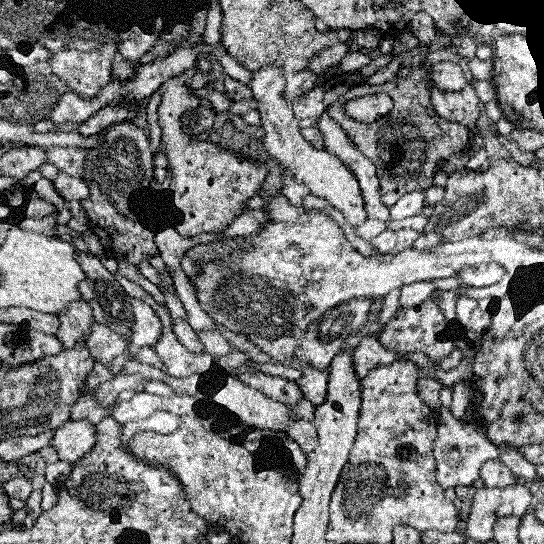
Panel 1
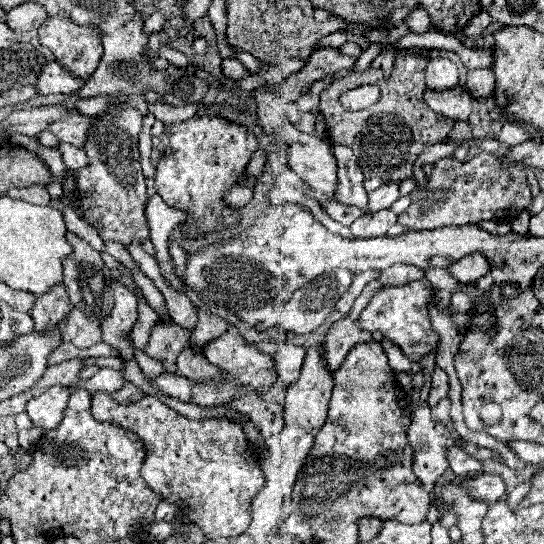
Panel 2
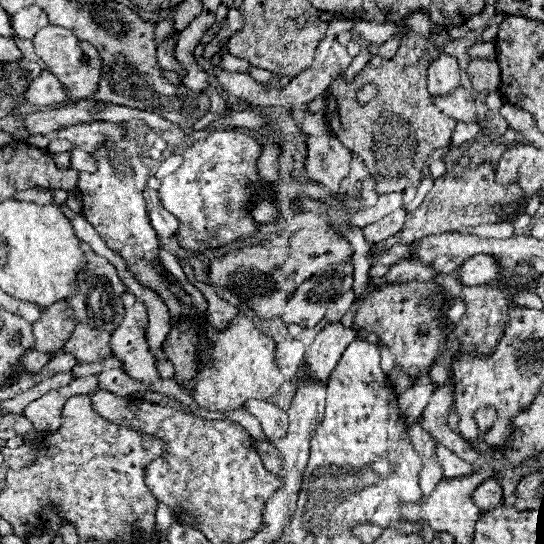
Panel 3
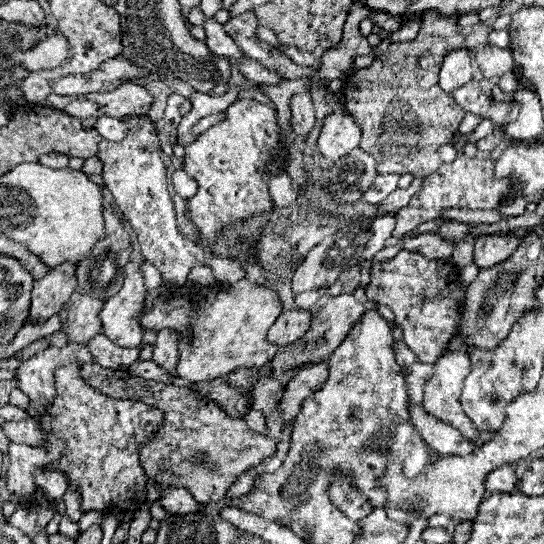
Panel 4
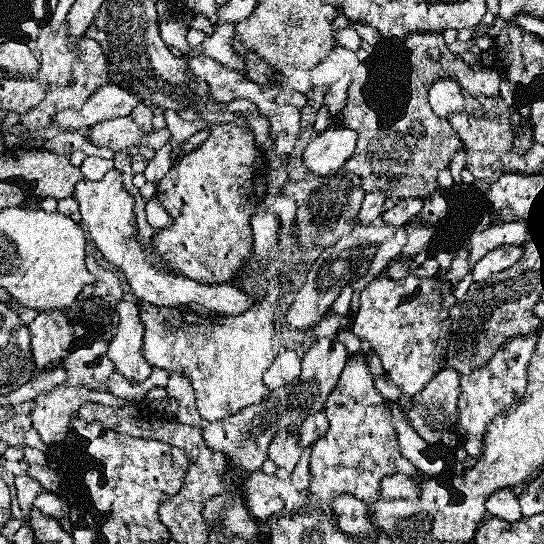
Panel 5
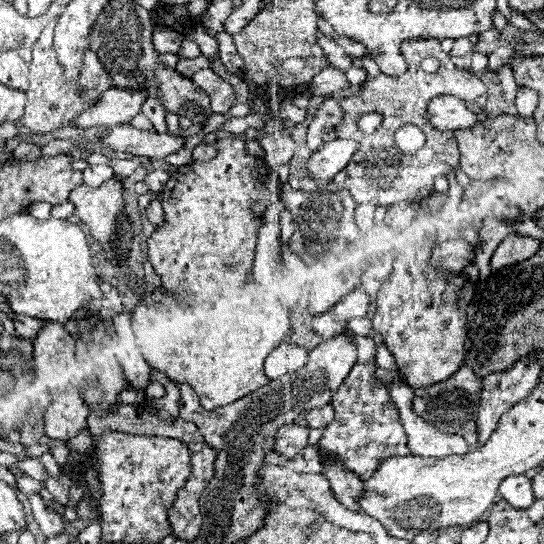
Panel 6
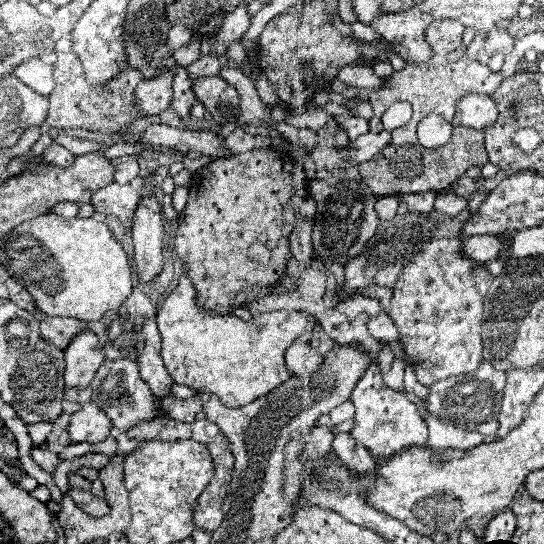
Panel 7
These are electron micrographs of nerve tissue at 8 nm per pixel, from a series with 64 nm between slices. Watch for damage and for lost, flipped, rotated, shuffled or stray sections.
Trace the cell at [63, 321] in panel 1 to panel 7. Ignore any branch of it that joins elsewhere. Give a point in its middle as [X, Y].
[84, 355]

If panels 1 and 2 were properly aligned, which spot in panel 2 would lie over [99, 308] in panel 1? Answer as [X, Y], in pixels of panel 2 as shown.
[73, 283]

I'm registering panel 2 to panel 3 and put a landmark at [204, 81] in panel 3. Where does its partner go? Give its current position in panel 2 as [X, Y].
[201, 67]

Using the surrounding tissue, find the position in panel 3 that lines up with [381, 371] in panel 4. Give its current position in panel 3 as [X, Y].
[373, 403]

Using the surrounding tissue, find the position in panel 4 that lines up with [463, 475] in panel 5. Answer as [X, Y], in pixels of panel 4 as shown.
[468, 451]

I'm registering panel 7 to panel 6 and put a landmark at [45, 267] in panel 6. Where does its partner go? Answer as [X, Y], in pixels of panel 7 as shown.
[73, 264]

